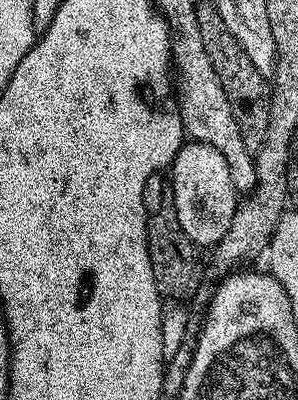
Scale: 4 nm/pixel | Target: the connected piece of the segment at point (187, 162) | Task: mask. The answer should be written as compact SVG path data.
M196 142L182 143L177 157L171 165L173 172L173 205L179 218L179 226L183 226L183 234L191 238L198 246L215 246L227 234L231 226L231 218L239 203L237 187L231 182L231 172L227 170L227 162L219 150L206 144Z

